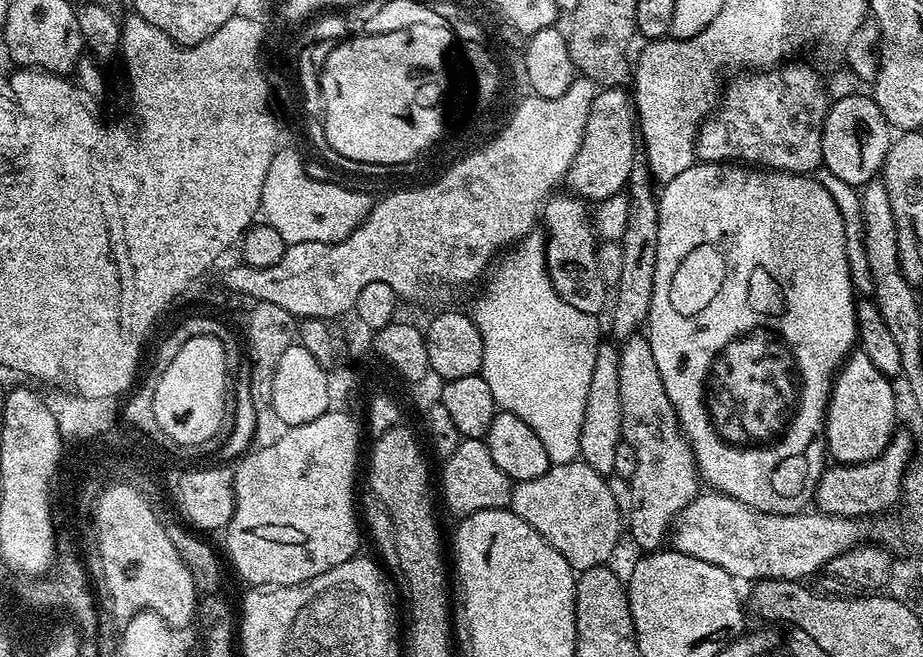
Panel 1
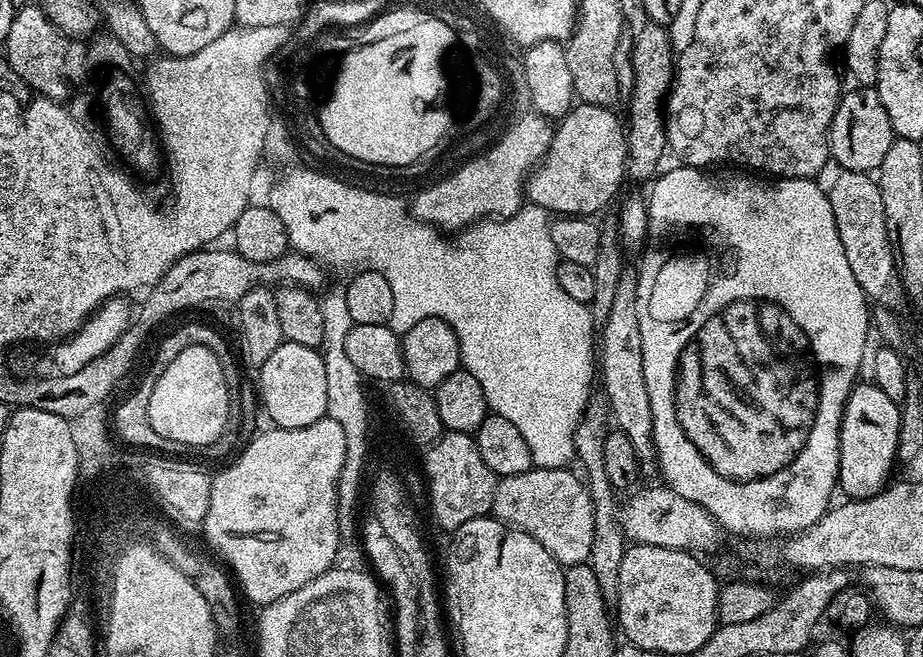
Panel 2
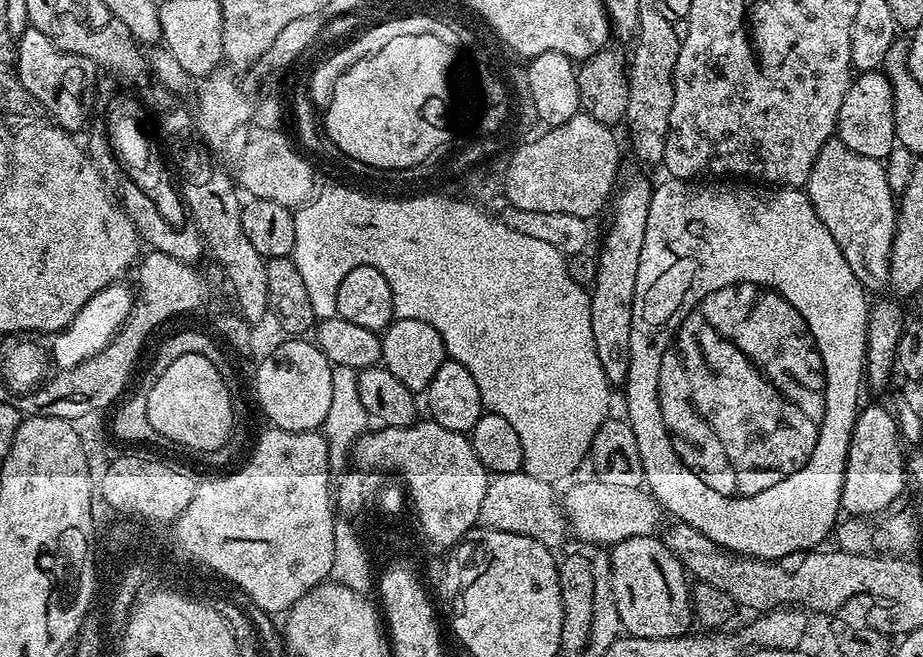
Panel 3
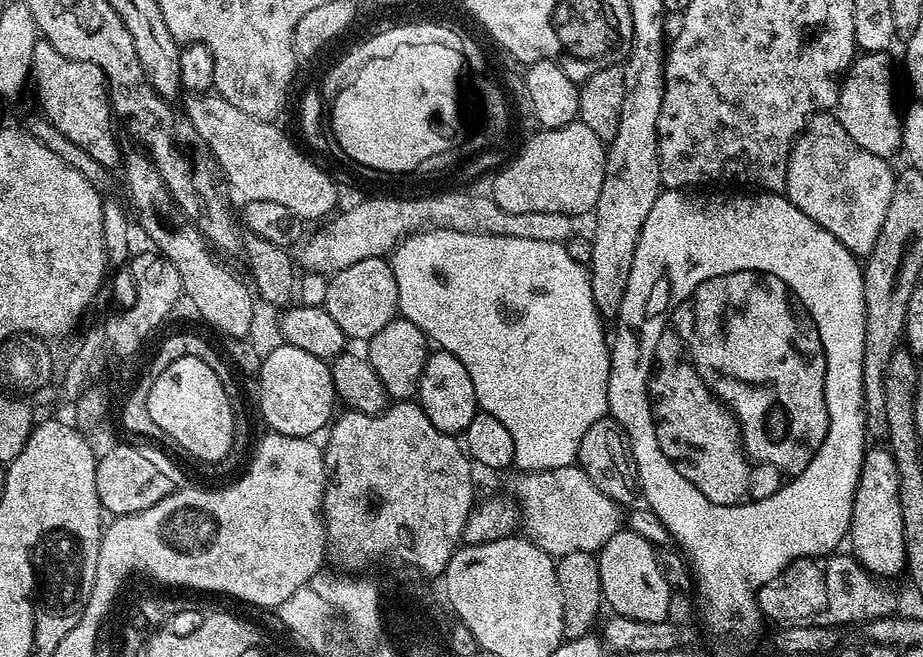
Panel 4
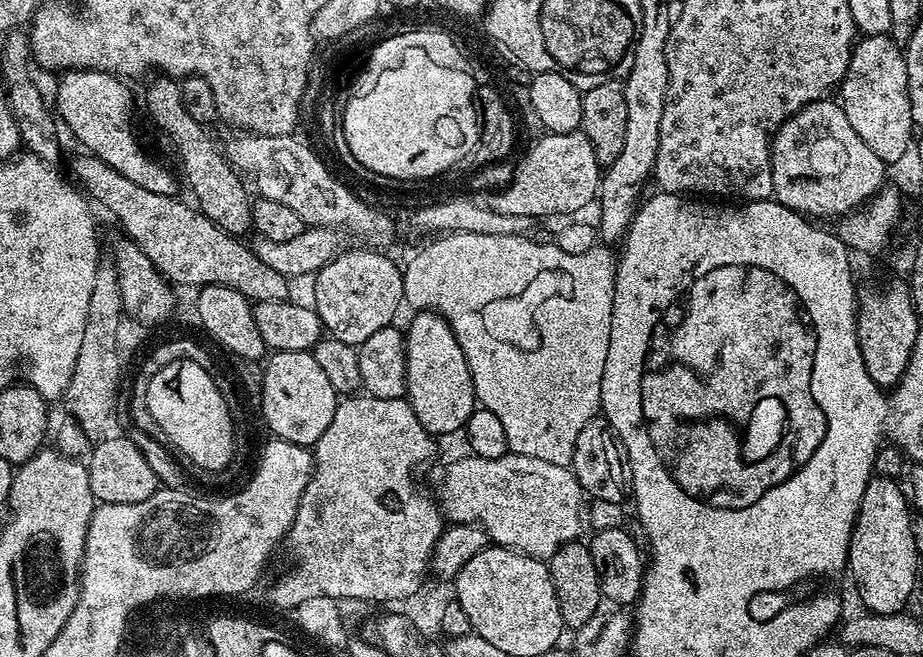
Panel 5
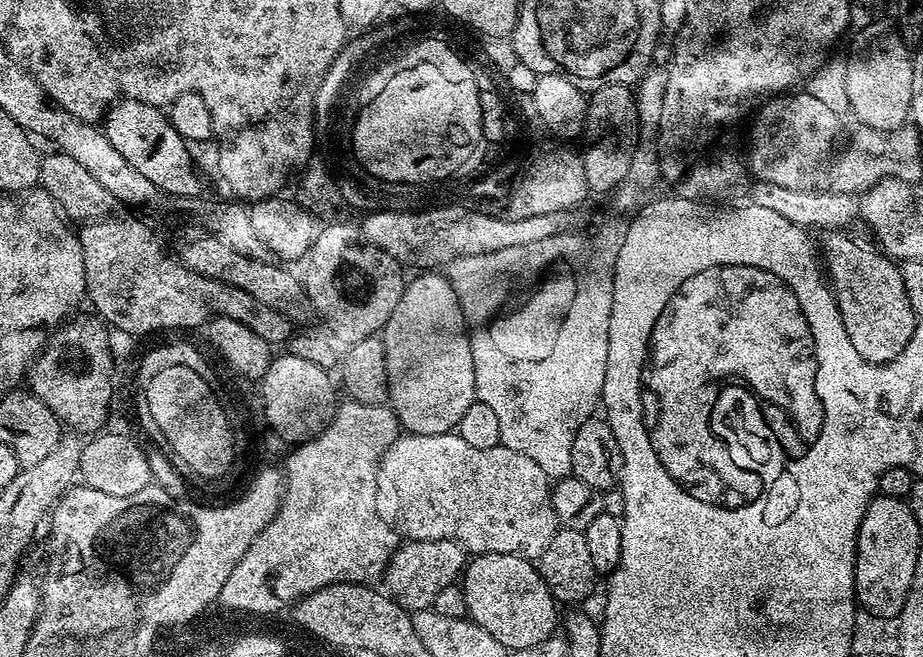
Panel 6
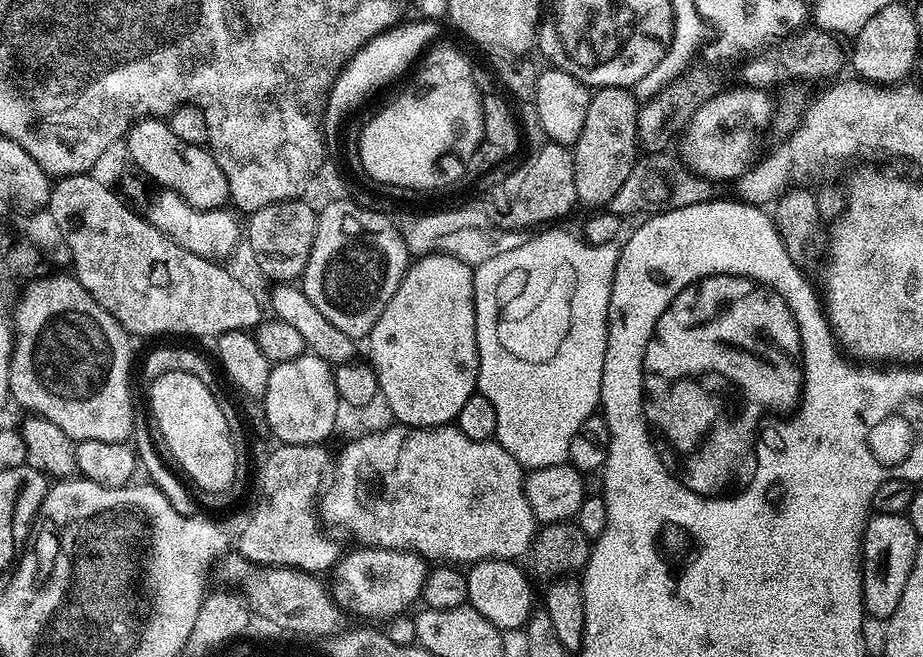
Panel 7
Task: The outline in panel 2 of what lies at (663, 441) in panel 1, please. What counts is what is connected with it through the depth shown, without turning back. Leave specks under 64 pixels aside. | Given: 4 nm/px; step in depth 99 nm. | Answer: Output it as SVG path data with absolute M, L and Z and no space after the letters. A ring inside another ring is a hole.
M628 270L620 276L610 318L606 318L606 326L598 332L598 376L604 379L602 392L608 398L615 427L634 442L634 450L641 462L655 461L650 396L646 394L646 378L642 378L642 330L638 330L636 313L636 276Z

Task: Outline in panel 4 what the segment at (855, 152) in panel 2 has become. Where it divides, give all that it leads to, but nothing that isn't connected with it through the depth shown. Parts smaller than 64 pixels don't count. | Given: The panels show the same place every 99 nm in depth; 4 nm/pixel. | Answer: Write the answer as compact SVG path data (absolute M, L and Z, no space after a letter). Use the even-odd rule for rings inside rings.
M865 52L857 55L843 77L840 97L834 109L837 122L866 150L875 156L892 158L901 151L902 112L896 109L896 88L892 85L892 64L888 52Z

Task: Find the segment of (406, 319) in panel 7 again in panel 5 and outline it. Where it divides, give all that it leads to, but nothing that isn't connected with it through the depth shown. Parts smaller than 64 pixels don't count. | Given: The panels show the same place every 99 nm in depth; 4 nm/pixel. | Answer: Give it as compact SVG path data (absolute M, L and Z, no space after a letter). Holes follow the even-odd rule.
M420 310L409 322L404 332L404 349L406 350L406 382L408 391L406 399L414 410L418 422L433 437L448 436L465 427L470 414L478 406L476 391L470 378L470 366L454 330L447 320L438 312Z

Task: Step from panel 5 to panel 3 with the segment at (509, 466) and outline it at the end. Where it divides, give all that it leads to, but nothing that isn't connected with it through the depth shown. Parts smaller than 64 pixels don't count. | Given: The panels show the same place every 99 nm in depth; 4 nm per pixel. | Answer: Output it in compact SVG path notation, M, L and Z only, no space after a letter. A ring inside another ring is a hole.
M589 478L563 493L562 503L571 535L588 544L596 544L592 546L611 546L626 538L651 536L657 531L656 527L661 527L662 509L651 492L643 487L606 486L606 482Z

